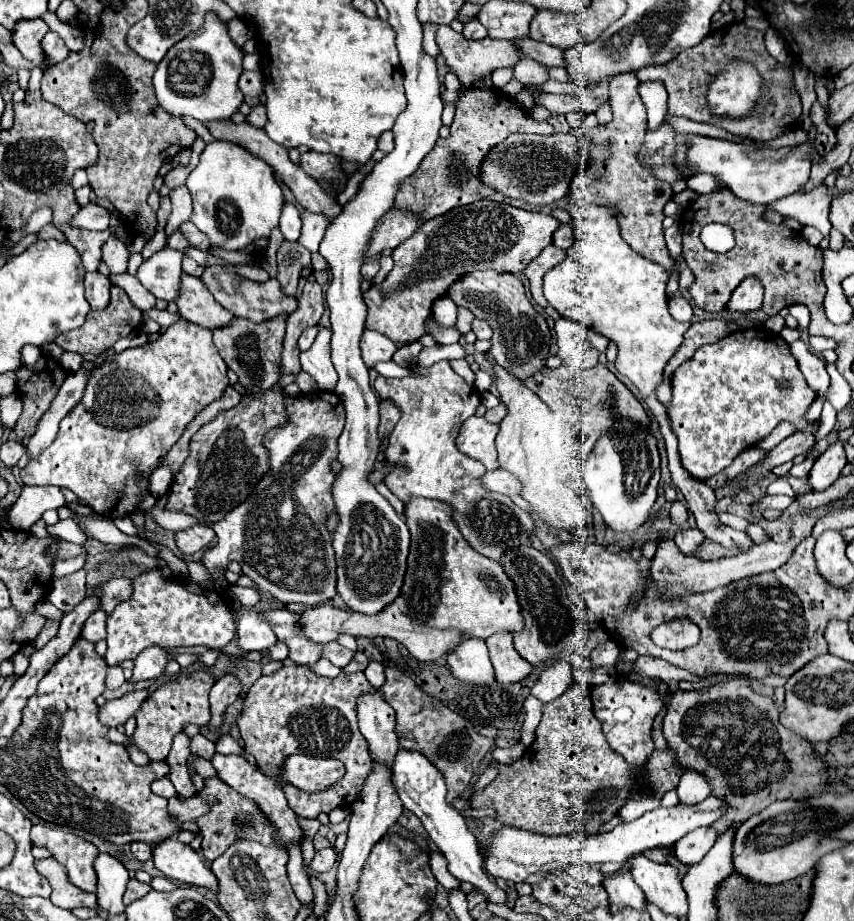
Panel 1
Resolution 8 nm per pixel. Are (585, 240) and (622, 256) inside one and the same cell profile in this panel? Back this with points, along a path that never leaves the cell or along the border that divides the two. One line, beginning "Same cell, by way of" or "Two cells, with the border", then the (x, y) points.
Same cell, by way of (604, 246)

